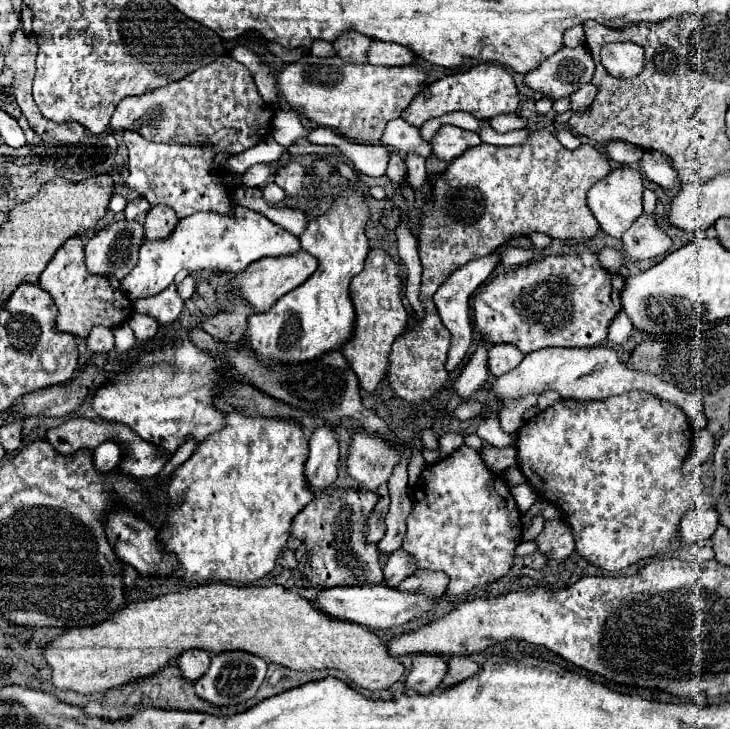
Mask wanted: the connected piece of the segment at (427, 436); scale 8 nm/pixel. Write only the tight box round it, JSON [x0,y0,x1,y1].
[419,428,437,450]

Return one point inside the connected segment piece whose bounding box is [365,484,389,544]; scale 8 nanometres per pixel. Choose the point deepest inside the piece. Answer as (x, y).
(375, 531)

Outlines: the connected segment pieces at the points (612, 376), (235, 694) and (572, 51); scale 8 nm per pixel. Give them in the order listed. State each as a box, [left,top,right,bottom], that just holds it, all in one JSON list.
[[491,346,707,428],[195,652,267,706],[523,46,595,100]]

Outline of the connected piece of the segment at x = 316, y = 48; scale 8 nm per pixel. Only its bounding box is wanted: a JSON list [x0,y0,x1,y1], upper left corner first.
[311,40,335,56]

